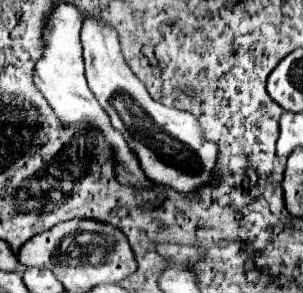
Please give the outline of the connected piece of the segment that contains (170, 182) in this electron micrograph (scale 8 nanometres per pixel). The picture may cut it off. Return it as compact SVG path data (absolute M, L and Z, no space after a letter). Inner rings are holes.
M85 19L81 29L85 75L89 89L111 117L111 123L125 137L127 145L139 159L143 173L157 185L167 185L179 193L195 193L213 179L217 163L217 145L203 139L197 119L173 107L159 105L151 99L143 83L125 65L117 33L95 19Z

